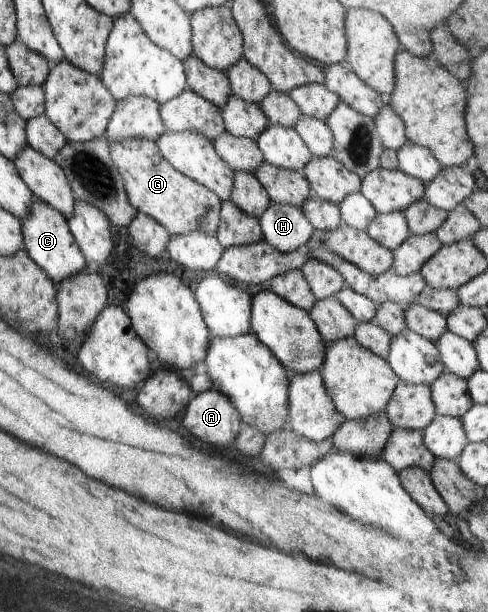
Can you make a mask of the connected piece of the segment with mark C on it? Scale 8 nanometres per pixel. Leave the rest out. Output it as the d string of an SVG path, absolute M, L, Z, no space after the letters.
M34 197L29 212L22 220L22 235L23 247L28 255L55 284L87 268L85 257L69 230L67 218L61 214L61 211L37 197Z

